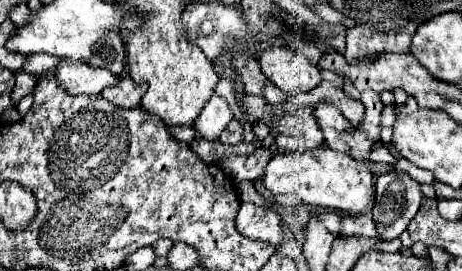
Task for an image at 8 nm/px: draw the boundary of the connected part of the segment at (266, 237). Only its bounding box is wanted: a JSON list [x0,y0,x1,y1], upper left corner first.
[236,203,284,247]

